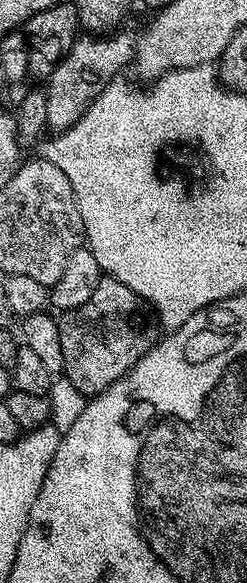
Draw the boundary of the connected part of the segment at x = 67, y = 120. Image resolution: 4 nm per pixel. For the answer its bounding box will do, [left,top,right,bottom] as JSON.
[46,33,136,132]

